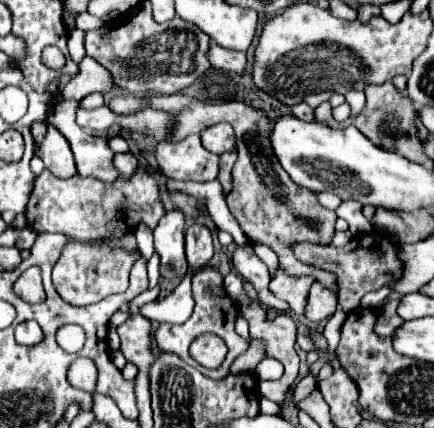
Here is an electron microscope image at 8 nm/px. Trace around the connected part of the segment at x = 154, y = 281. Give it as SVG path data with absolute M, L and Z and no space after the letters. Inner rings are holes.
M154 252L147 264L149 289L153 289L158 284L160 278L159 266L160 266L159 256L156 252Z

